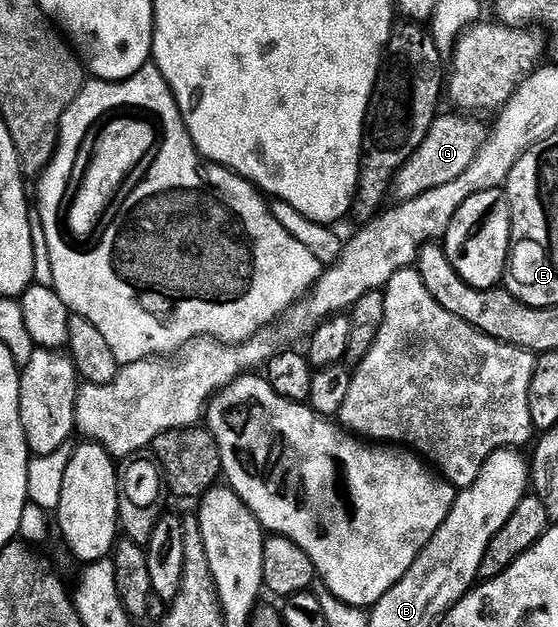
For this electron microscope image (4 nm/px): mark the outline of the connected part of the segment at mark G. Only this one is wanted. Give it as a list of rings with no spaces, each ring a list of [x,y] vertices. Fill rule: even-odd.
[[[461,112],[453,114],[442,113],[431,124],[423,144],[415,152],[407,164],[397,173],[393,181],[392,193],[402,202],[407,202],[417,196],[423,196],[423,192],[431,192],[431,188],[440,188],[442,184],[451,184],[458,176],[463,176],[467,168],[471,168],[473,161],[477,159],[482,146],[487,141],[487,126],[476,122],[476,117],[466,116]]]

